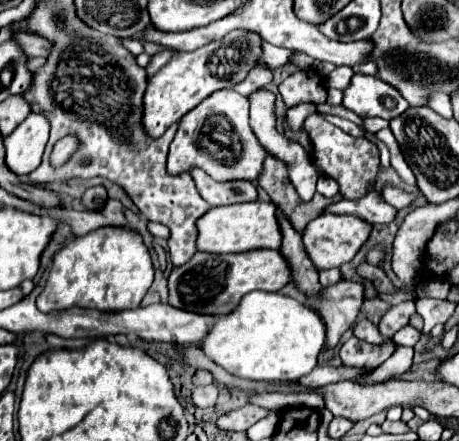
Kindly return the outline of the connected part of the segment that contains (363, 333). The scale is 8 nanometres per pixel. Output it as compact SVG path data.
M360 321L358 325L356 325L356 329L354 329L354 335L358 337L358 339L364 339L364 341L368 341L368 343L384 343L384 337L378 333L378 327L376 325L372 325L370 321Z

